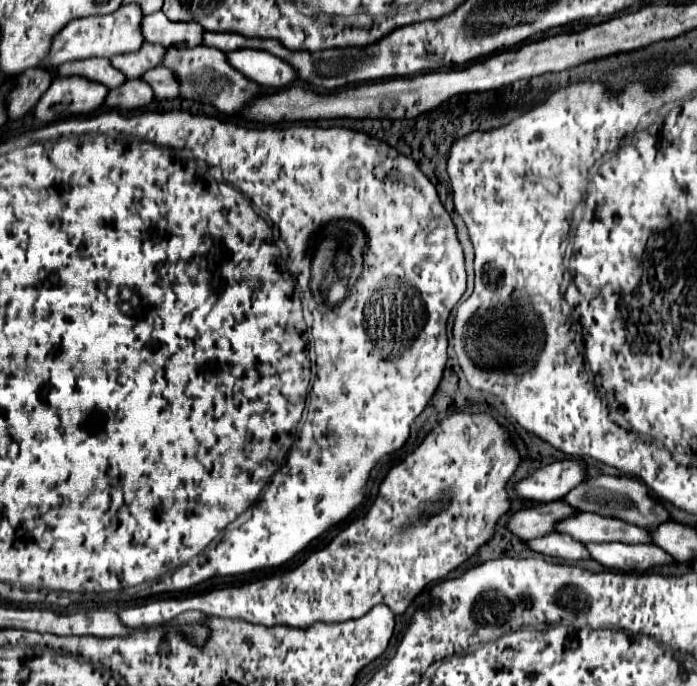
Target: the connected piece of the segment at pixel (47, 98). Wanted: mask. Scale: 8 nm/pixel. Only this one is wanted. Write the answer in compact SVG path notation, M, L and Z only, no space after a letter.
M57 77L39 99L33 113L43 123L53 123L63 115L91 113L105 101L109 87L81 77Z

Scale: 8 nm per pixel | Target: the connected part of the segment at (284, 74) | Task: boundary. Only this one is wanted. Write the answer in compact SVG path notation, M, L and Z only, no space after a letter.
M257 49L231 51L227 59L245 77L269 89L283 89L299 79L297 71L289 63L283 63L275 55L269 55L269 51L257 51Z

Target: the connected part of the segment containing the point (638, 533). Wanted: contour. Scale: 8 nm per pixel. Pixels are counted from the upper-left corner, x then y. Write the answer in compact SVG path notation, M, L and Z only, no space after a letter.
M575 513L573 517L557 525L559 533L567 533L583 543L633 543L647 545L653 543L647 529L625 523L621 519L603 517L597 513Z

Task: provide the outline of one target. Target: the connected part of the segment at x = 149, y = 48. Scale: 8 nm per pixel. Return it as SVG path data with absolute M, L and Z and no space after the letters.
M145 43L139 51L125 53L125 55L115 55L111 61L113 61L113 67L123 71L127 79L139 79L149 69L159 67L163 57L165 57L165 47Z

